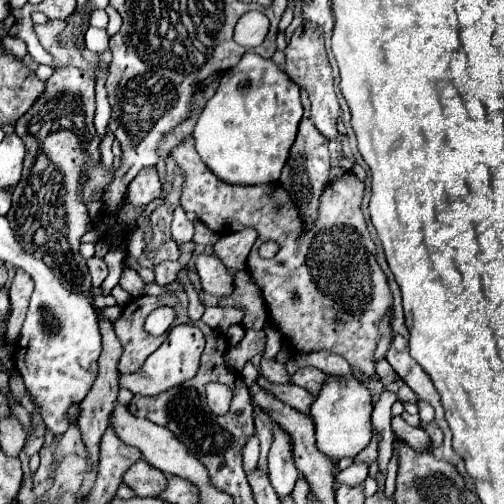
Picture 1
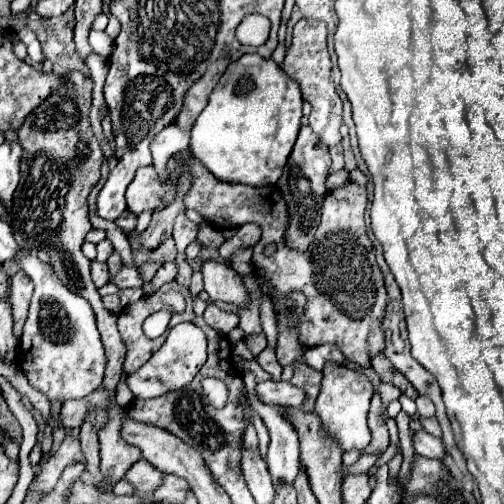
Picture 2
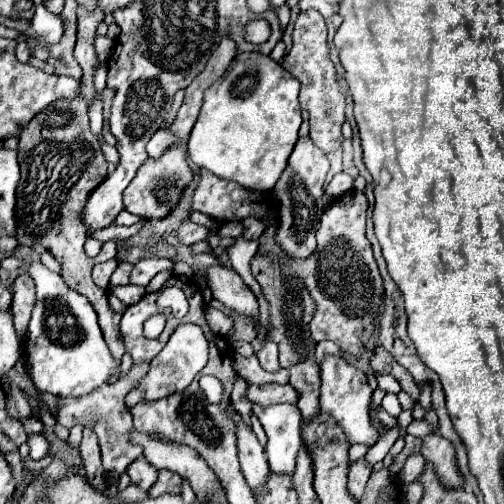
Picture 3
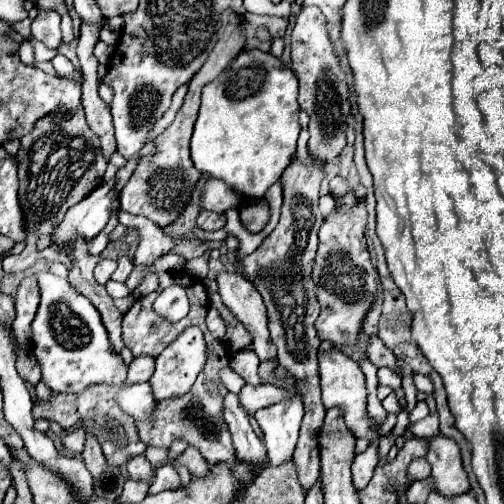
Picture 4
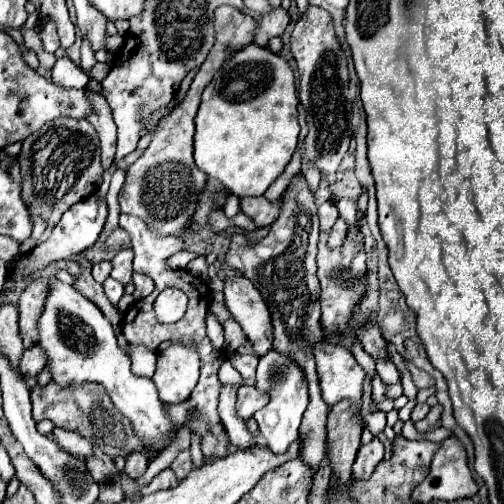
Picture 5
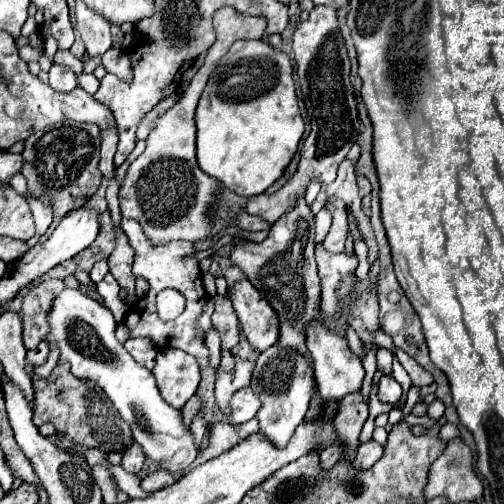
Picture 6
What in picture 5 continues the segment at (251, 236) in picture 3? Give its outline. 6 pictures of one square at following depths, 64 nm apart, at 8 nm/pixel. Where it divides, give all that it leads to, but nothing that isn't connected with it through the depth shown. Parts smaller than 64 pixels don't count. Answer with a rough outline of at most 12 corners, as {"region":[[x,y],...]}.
{"region":[[264,196],[242,198],[242,212],[258,228],[268,226],[280,212]]}

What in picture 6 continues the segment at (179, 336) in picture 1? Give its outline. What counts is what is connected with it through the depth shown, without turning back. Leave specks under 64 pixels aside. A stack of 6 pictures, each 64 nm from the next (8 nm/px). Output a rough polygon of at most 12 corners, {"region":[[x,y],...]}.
{"region":[[166,348],[152,374],[162,398],[178,410],[200,382],[196,358]]}

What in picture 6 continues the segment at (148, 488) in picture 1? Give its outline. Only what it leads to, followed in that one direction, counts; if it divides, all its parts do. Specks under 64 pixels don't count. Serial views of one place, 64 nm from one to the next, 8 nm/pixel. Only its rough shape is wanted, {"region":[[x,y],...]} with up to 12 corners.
{"region":[[134,442],[124,450],[122,468],[138,474],[144,468],[142,448]]}

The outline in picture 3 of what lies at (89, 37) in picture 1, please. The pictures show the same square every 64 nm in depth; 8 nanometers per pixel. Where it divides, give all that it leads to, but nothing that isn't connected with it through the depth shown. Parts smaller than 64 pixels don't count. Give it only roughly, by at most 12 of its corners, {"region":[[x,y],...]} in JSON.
{"region":[[96,36],[98,60],[106,64],[114,48],[114,40]]}

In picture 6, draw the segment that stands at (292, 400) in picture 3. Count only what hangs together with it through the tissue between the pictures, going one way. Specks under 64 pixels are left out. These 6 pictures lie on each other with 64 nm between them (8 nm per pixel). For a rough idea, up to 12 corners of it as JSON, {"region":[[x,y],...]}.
{"region":[[240,388],[232,400],[232,424],[248,422],[260,410],[252,388]]}

